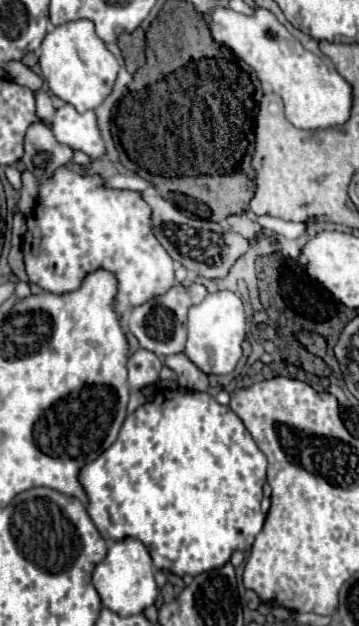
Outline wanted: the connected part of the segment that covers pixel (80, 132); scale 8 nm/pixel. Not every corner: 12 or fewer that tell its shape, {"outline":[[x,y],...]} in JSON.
{"outline":[[72,104],[54,114],[58,142],[90,158],[104,154],[94,112],[80,114]]}

